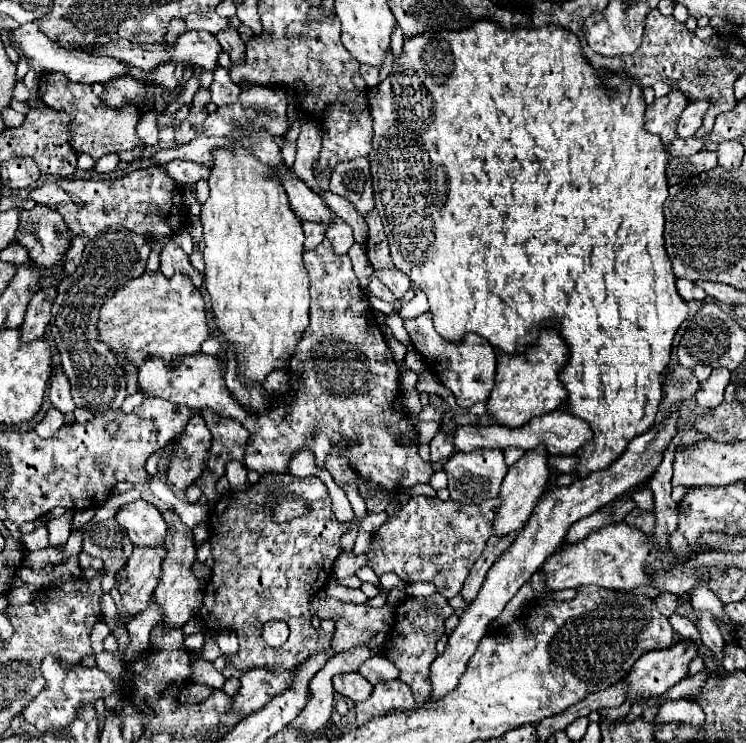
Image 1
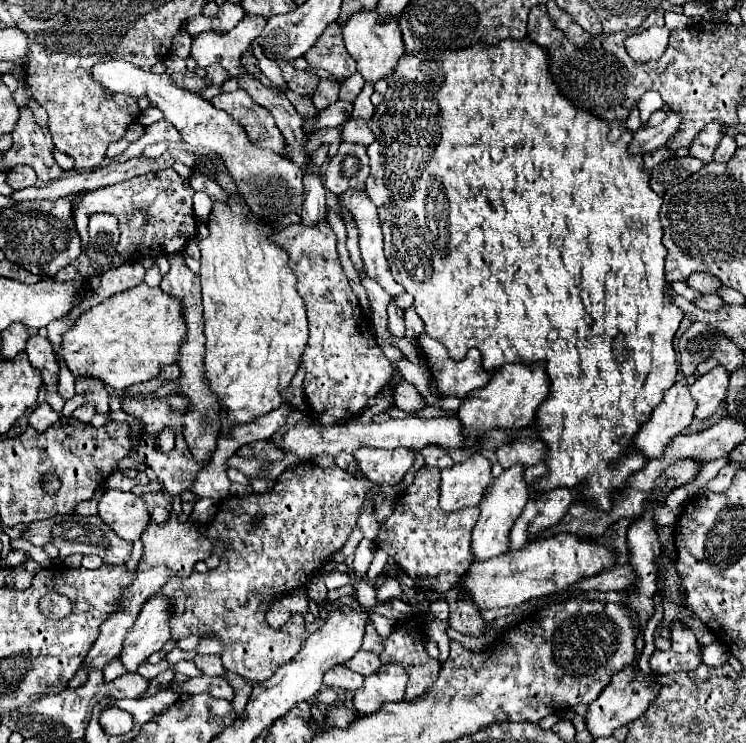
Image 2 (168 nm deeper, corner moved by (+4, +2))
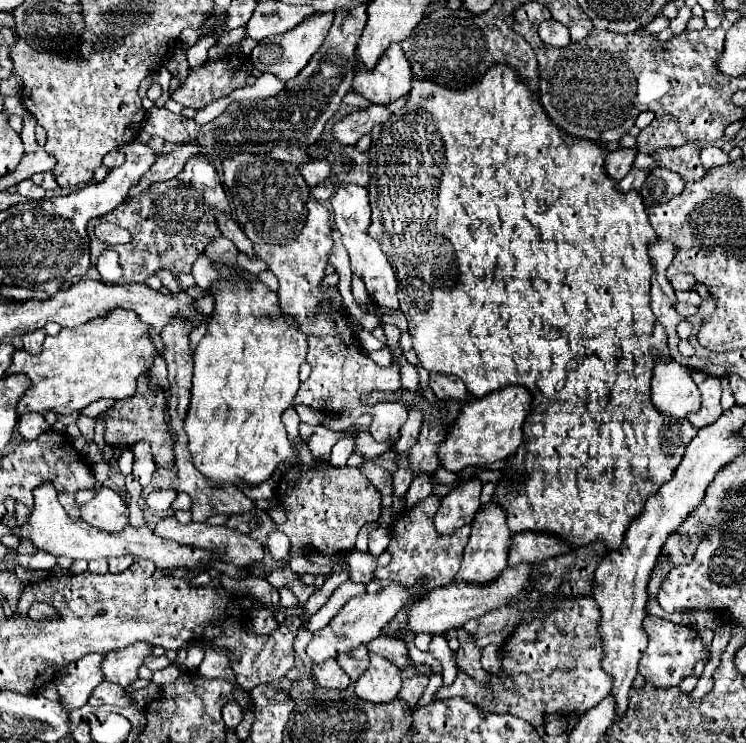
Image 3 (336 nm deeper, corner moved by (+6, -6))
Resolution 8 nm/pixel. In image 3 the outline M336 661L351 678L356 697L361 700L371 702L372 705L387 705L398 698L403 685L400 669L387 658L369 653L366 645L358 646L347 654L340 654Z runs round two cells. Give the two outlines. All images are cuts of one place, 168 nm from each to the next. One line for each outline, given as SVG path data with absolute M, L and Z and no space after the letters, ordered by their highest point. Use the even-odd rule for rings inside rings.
M362 645L347 652L347 654L340 654L336 661L351 678L352 683L355 683L367 671L370 664L370 653L366 645Z
M370 653L370 664L359 680L352 683L356 697L372 705L387 705L398 698L403 685L400 669L387 658Z

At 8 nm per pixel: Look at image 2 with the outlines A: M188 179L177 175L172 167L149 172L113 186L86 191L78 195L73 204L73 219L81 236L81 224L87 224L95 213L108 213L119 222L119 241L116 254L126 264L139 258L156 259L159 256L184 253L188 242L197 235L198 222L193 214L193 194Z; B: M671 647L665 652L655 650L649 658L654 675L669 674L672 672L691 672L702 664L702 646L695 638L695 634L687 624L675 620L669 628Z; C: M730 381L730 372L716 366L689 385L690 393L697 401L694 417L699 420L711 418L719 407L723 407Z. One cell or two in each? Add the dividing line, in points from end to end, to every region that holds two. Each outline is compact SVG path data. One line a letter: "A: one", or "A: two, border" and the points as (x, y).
A: one
B: one
C: one

